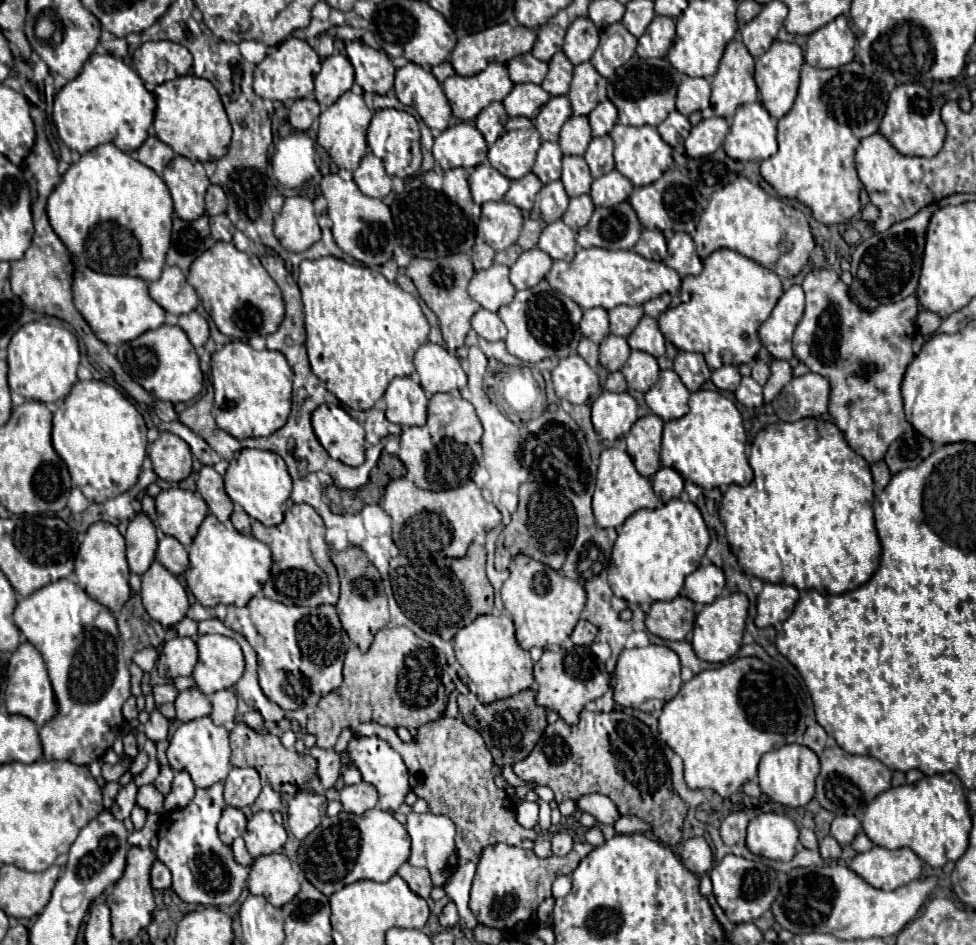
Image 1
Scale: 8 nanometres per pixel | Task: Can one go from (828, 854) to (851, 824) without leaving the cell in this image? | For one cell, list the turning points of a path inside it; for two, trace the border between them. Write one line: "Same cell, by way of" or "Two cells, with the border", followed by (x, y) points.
Two cells, with the border (830, 834), (832, 834), (832, 837), (834, 837), (834, 839), (836, 839), (836, 841), (838, 841), (838, 843), (845, 848)

